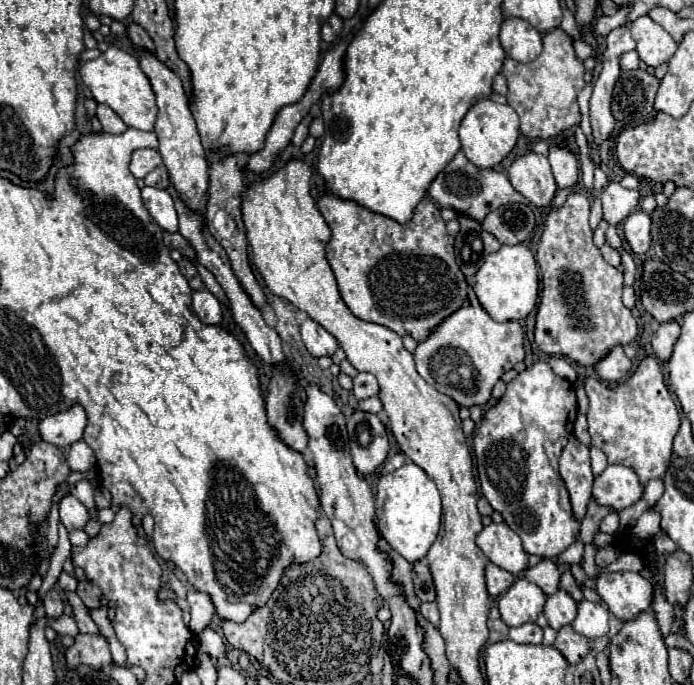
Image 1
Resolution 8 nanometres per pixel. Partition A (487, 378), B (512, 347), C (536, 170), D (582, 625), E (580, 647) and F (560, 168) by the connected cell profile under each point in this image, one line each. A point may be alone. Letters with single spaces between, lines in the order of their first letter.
A B
C
D
E
F

